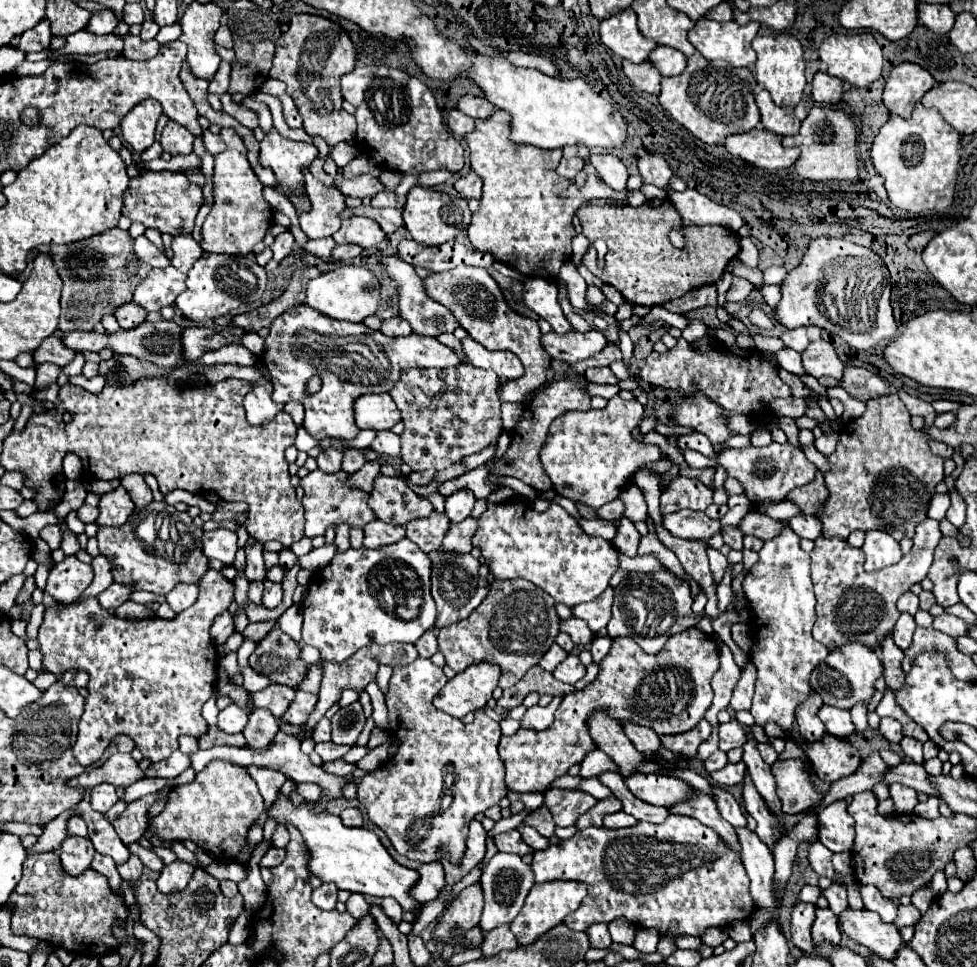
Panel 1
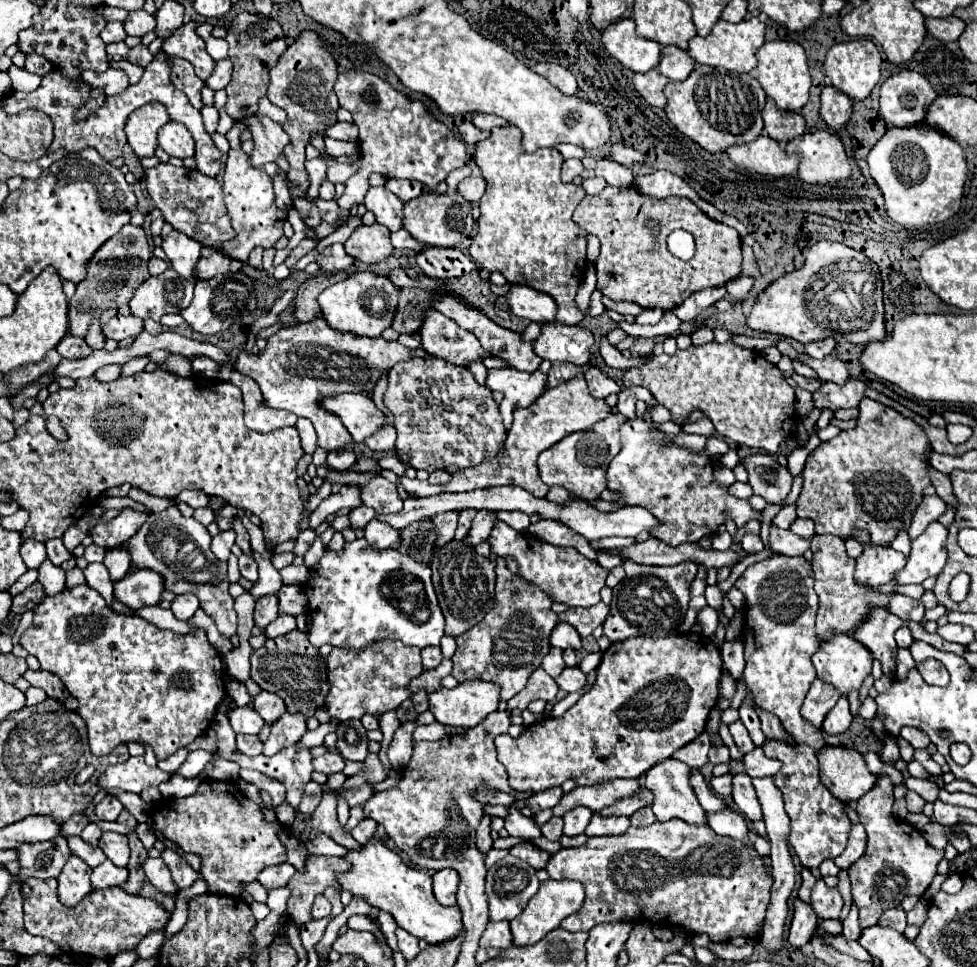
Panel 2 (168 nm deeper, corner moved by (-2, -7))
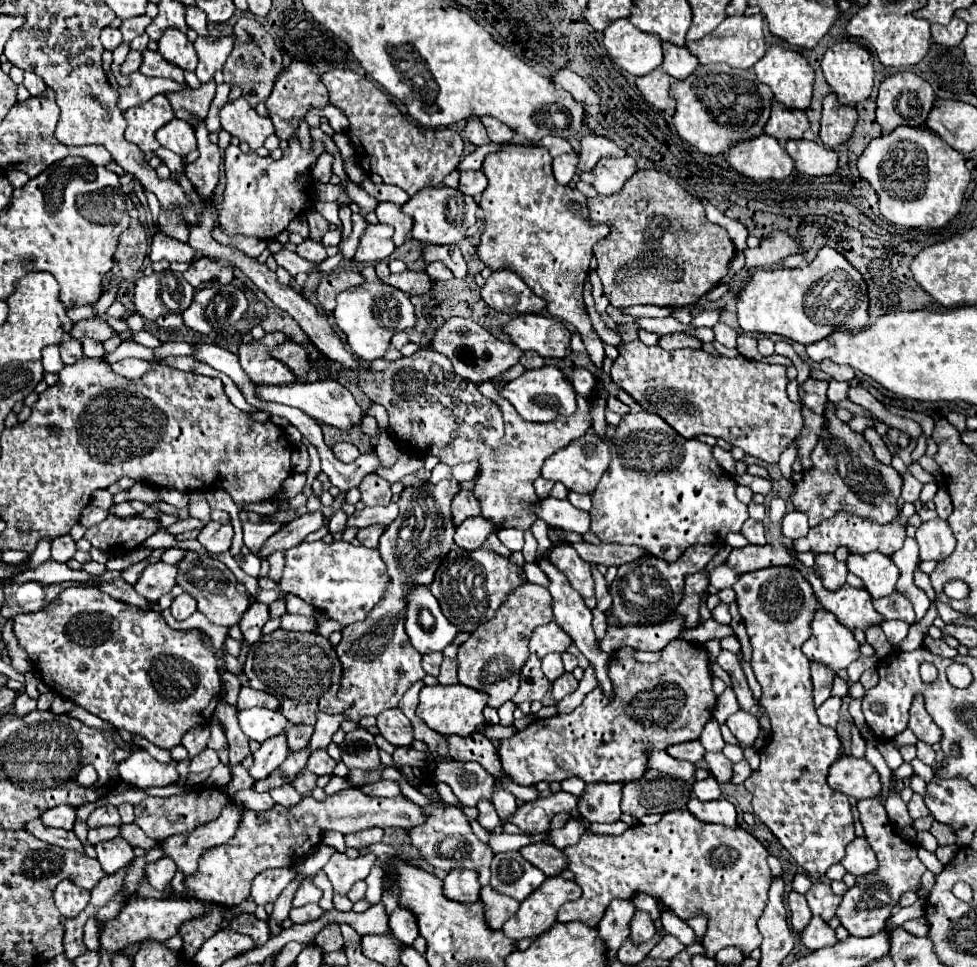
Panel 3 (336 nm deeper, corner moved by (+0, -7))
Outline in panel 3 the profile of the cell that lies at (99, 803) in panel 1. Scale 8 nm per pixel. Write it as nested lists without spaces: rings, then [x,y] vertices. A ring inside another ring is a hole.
[[[98,806],[90,818],[88,818],[88,826],[90,828],[98,828],[98,826],[120,826],[120,816],[118,816],[118,808],[116,806]]]

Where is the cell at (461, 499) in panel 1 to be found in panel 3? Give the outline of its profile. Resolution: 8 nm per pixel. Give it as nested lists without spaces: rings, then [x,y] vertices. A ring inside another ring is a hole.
[[[472,516],[472,518],[466,518],[456,528],[454,542],[464,550],[478,550],[482,546],[482,542],[486,540],[486,536],[494,530],[496,530],[494,524],[490,524],[488,520],[482,520],[480,516]]]

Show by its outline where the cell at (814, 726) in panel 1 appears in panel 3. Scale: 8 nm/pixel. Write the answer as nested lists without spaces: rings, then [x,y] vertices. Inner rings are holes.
[[[812,664],[812,684],[814,684],[814,706],[816,708],[820,708],[824,700],[830,698],[832,680],[834,680],[834,674],[828,668],[822,668],[820,664]]]

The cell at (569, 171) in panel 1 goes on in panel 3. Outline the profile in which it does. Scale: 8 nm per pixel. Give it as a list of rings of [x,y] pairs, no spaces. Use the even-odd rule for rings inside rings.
[[[576,152],[562,154],[562,156],[554,158],[552,168],[554,168],[554,178],[558,180],[558,184],[568,184],[576,174],[576,166],[578,166],[578,154]]]

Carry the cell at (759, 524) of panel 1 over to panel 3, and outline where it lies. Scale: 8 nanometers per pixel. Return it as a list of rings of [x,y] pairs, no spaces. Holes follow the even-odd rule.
[[[834,516],[834,518],[818,524],[818,528],[810,528],[808,536],[794,540],[792,550],[796,554],[800,554],[800,552],[820,554],[820,552],[836,552],[836,548],[848,546],[852,554],[868,554],[868,552],[878,550],[886,556],[892,556],[896,550],[902,548],[904,538],[906,538],[906,530],[898,524],[898,520],[882,526],[882,524],[874,524],[872,520],[862,520],[858,516]]]

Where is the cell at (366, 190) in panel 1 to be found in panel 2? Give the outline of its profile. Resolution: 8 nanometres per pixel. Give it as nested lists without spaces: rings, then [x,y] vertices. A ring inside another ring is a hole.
[[[384,186],[380,188],[370,188],[366,198],[364,198],[364,206],[376,216],[376,222],[390,228],[390,232],[396,232],[402,228],[402,202],[398,196],[394,196],[390,190],[386,190]]]

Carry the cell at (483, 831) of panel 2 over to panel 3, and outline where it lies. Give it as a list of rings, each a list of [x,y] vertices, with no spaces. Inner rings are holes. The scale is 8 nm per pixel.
[[[480,800],[478,802],[478,824],[488,830],[488,832],[494,832],[498,826],[502,826],[502,822],[498,820],[498,814],[494,812],[494,806],[488,802],[488,800]]]

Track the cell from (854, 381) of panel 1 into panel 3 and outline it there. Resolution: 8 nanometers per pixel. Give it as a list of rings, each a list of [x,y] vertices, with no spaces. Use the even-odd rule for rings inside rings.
[[[808,378],[808,380],[800,386],[802,404],[804,404],[806,408],[810,408],[812,412],[816,412],[816,414],[824,414],[826,404],[828,404],[826,390],[828,390],[828,382],[820,382],[820,380]]]

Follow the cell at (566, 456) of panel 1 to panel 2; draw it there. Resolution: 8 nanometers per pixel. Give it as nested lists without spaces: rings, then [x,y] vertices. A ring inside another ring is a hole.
[[[610,414],[606,420],[596,422],[590,430],[582,430],[566,436],[552,448],[544,450],[538,458],[540,478],[548,486],[564,486],[568,492],[586,500],[596,500],[606,490],[606,468],[610,460],[620,452],[620,426],[626,422],[622,414]]]

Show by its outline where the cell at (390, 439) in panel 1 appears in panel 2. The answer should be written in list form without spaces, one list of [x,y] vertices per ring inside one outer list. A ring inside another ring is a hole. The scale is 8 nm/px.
[[[386,418],[384,428],[376,430],[372,436],[368,436],[368,440],[364,444],[372,450],[384,452],[384,450],[394,450],[394,442],[396,442],[396,430],[390,426],[390,422]]]

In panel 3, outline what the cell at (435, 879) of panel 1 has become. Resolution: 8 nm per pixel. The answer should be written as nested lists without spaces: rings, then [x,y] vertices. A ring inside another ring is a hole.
[[[450,870],[444,878],[444,896],[456,902],[476,902],[480,884],[474,870]]]

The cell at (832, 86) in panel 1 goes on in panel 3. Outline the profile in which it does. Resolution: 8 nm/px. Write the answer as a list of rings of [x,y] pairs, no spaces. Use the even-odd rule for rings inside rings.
[[[830,92],[824,98],[822,104],[822,126],[820,126],[820,138],[822,144],[828,148],[836,148],[842,142],[848,140],[850,132],[856,124],[856,108],[840,104],[836,100],[836,94]]]

